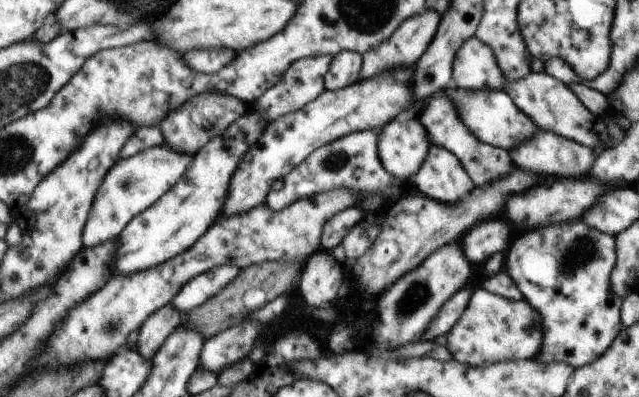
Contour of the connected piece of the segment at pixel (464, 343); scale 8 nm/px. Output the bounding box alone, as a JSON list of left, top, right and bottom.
[447,288,543,366]

